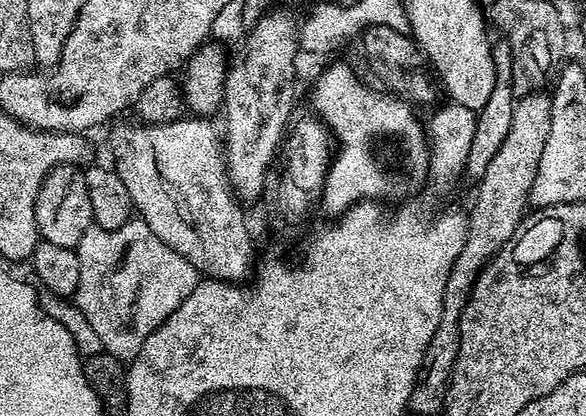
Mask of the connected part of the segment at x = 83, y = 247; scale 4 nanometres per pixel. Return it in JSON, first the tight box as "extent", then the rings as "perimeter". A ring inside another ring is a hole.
{"extent":[74,220,198,360],"perimeter":[[[129,220],[125,226],[117,230],[90,229],[86,231],[82,236],[82,240],[74,249],[78,256],[78,272],[80,273],[78,276],[78,288],[74,295],[75,306],[86,316],[86,320],[89,322],[91,328],[94,328],[94,332],[98,332],[98,340],[102,340],[104,350],[121,360],[135,358],[136,353],[142,348],[144,341],[180,307],[182,300],[186,300],[186,296],[190,296],[190,292],[194,292],[194,288],[198,285],[198,272],[196,269],[181,254],[174,252],[174,248],[170,248],[164,243],[143,220]]]}

